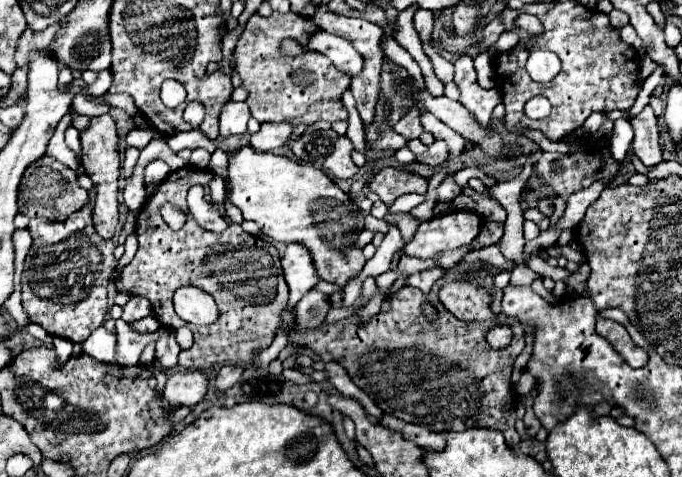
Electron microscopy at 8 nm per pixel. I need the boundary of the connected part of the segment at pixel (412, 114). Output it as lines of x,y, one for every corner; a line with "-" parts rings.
412,107
410,111
406,111
400,121
394,125
394,131
404,135
408,141
416,139
422,133
422,123
420,123
420,111
416,107

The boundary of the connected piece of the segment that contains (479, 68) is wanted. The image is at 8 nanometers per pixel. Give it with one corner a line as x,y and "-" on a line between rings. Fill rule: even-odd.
481,53
474,59
474,67
477,72
477,81
482,88
494,88
494,62
487,53

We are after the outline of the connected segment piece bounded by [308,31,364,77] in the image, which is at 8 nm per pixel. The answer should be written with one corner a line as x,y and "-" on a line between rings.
320,31
320,33
312,35
308,47
318,49
324,55
332,57
334,67
338,71
346,73
348,77
356,77
364,69
364,57
346,39
340,39
338,35

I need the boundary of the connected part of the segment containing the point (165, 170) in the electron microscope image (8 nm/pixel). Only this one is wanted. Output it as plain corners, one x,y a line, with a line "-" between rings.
154,159
144,169
144,185
158,185
166,175
170,173
170,167
162,159

